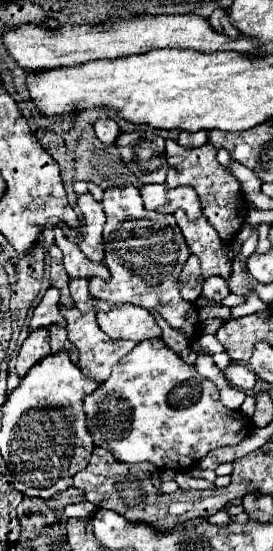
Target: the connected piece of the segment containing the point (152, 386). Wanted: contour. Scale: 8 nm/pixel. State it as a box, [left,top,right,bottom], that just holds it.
[84,338,252,472]

